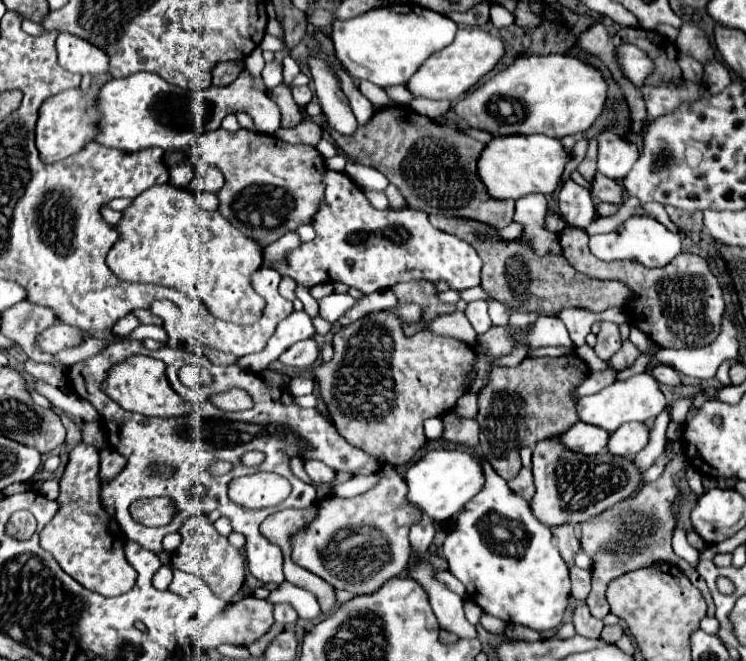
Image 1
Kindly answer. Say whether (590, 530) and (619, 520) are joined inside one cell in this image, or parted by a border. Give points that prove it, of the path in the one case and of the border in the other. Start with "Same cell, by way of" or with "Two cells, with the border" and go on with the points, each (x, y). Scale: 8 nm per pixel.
Same cell, by way of (604, 530)

